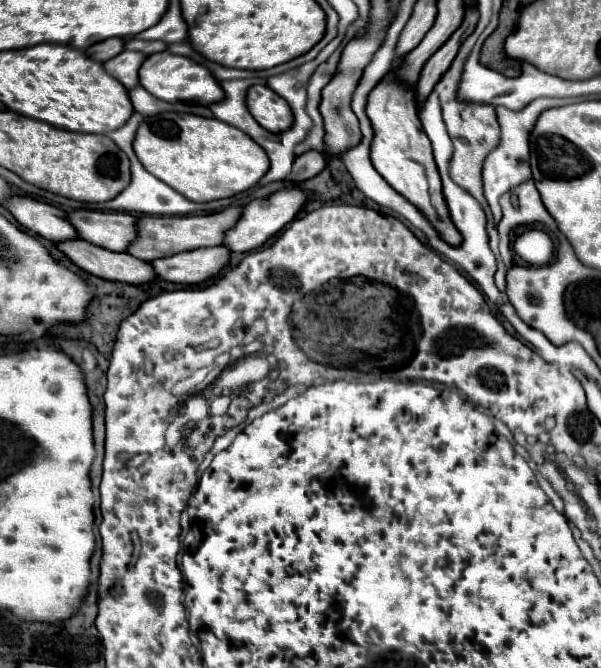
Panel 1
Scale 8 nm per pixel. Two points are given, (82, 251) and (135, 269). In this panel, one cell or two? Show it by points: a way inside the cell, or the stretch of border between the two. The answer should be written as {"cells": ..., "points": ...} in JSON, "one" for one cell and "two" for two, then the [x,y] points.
{"cells":"one","points":[[108,262]]}

